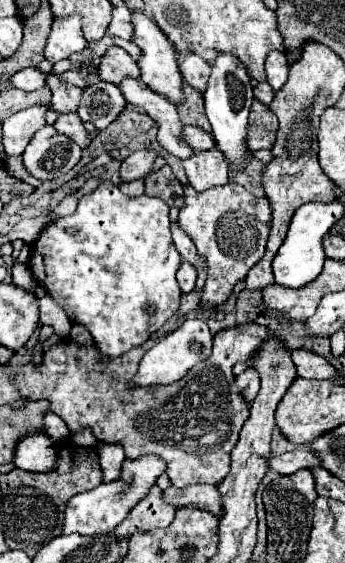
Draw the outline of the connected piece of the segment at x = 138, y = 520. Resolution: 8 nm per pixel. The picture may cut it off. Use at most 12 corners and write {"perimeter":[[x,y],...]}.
{"perimeter":[[150,494],[130,510],[114,528],[118,538],[136,530],[166,528],[176,508]]}

